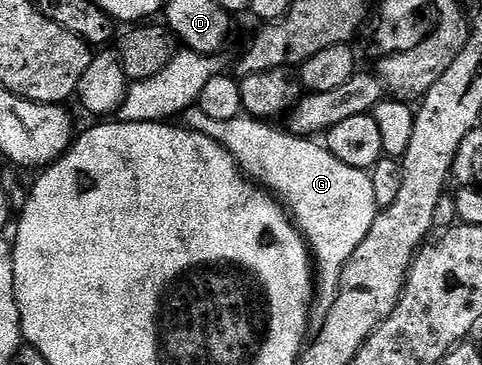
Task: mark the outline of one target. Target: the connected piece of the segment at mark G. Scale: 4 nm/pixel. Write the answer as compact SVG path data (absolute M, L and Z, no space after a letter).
M186 48L173 52L158 75L129 84L126 99L122 99L116 108L115 120L122 123L168 123L185 112L183 124L187 128L214 138L236 161L245 177L279 198L296 222L314 258L314 277L318 282L314 313L323 319L336 302L344 264L354 251L358 251L358 243L366 239L376 218L378 206L374 199L374 183L365 170L346 167L346 163L334 159L319 140L295 137L283 128L275 129L272 126L275 124L267 120L247 115L234 119L210 119L206 111L193 107L199 102L202 87L222 72L220 59L216 55L195 53Z

